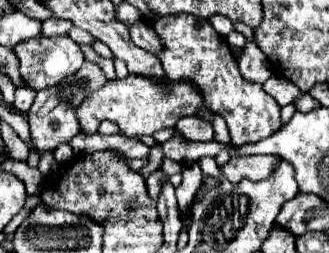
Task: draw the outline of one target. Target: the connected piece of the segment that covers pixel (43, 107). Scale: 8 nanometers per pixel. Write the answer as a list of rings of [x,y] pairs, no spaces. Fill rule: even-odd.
[[[84,61],[84,65],[74,73],[70,75],[68,79],[64,79],[62,83],[58,83],[56,87],[52,89],[44,89],[44,91],[38,91],[36,93],[36,101],[34,105],[30,107],[28,111],[28,127],[30,127],[30,143],[32,143],[32,149],[38,151],[40,155],[44,151],[56,151],[58,145],[62,143],[68,143],[74,135],[80,133],[80,125],[76,123],[76,107],[96,89],[100,89],[104,83],[106,83],[106,75],[104,71],[92,63],[92,61]]]

